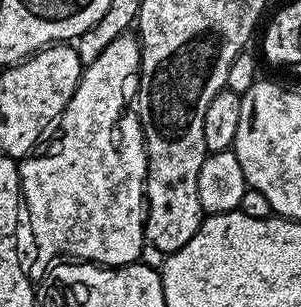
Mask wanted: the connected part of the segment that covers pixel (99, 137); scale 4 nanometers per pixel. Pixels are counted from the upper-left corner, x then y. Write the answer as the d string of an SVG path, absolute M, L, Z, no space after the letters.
M130 32L122 33L93 63L85 66L83 74L79 76L77 87L69 99L69 103L63 109L63 116L57 122L59 129L59 142L55 145L55 153L47 153L44 157L28 155L18 162L17 165L17 185L21 190L21 205L27 208L27 221L31 224L31 237L35 240L35 257L39 261L51 263L56 260L58 253L64 253L64 258L74 259L79 263L94 263L96 265L106 265L108 267L118 267L121 265L133 265L140 260L139 257L145 250L145 238L143 236L143 222L145 220L145 186L147 183L147 142L143 140L143 128L139 122L139 114L132 98L136 96L139 87L139 64L143 50L139 47L138 36Z

